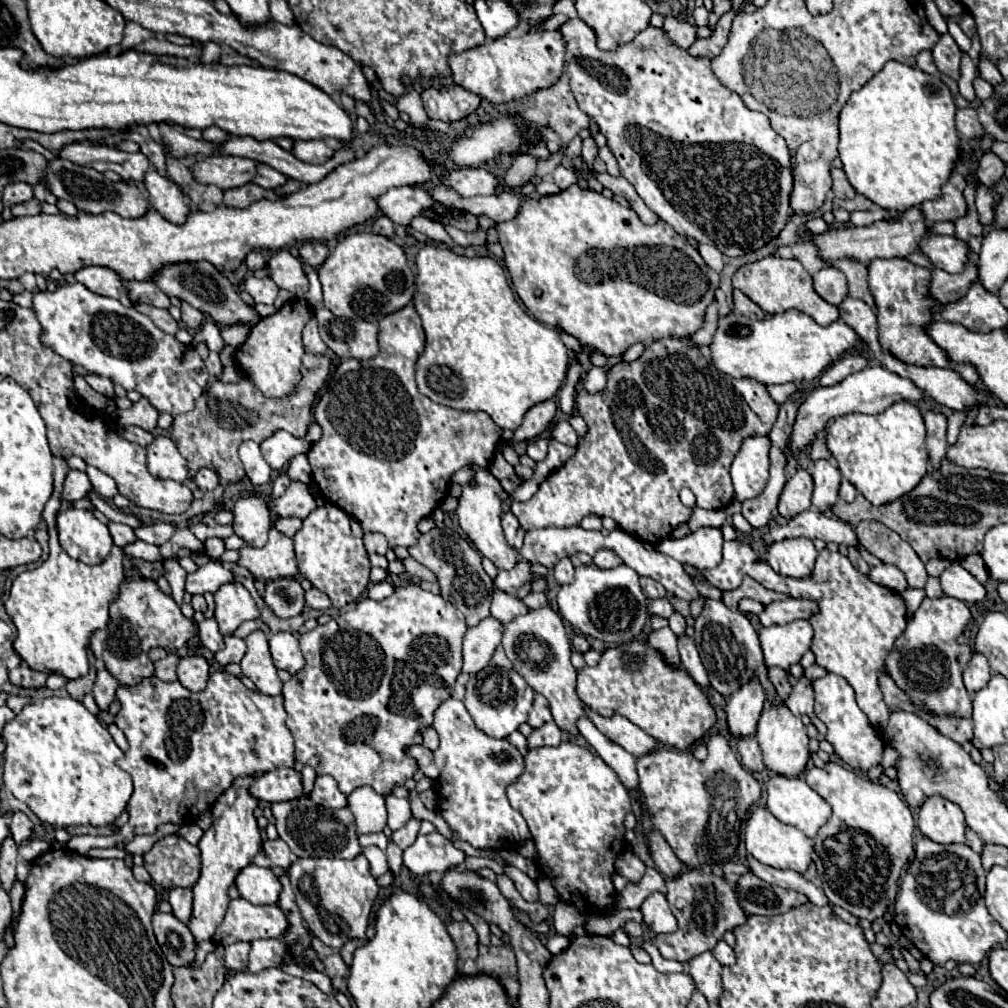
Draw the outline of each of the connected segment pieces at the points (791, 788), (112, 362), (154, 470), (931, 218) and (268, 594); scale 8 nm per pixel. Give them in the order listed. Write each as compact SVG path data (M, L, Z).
M774 774L768 784L766 784L766 792L768 792L768 802L766 808L784 824L796 826L798 830L802 830L808 838L814 838L818 834L818 830L828 822L832 808L826 804L826 800L814 792L802 778L786 778L786 776L778 776Z
M64 284L58 286L54 292L38 290L34 294L34 312L42 326L40 340L44 346L52 348L58 356L66 358L68 362L86 368L98 376L106 376L126 390L136 390L144 398L148 398L160 412L170 412L172 416L190 412L194 408L196 398L206 390L208 384L208 370L192 346L176 342L174 336L162 332L154 326L154 322L140 314L134 306L122 306L118 300L94 294L84 284Z
M156 436L156 440L150 446L146 446L146 456L148 470L152 476L174 482L184 482L188 478L186 458L180 454L172 438Z
M952 172L950 180L942 186L942 196L938 200L928 200L922 204L924 216L928 222L942 222L942 220L956 220L964 216L966 202L962 190L966 180L960 172Z
M278 578L266 582L264 590L264 602L266 606L278 616L278 618L292 618L300 616L304 610L304 588L296 578Z

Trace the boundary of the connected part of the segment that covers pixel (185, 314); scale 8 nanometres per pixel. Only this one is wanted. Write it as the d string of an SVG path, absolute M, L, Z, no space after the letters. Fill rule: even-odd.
M182 302L182 324L188 328L188 330L198 330L202 326L202 320L204 320L204 314L200 310L196 310L194 306Z

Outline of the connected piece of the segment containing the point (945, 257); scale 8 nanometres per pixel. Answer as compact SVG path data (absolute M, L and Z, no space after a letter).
M930 234L926 240L922 240L922 254L926 254L936 268L954 274L962 272L972 256L968 242L956 236L938 236L938 234Z

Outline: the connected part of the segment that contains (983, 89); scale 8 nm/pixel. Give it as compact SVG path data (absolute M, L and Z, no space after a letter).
M976 76L976 80L974 80L974 90L980 100L986 100L992 96L992 86L986 80L982 80L980 76Z

